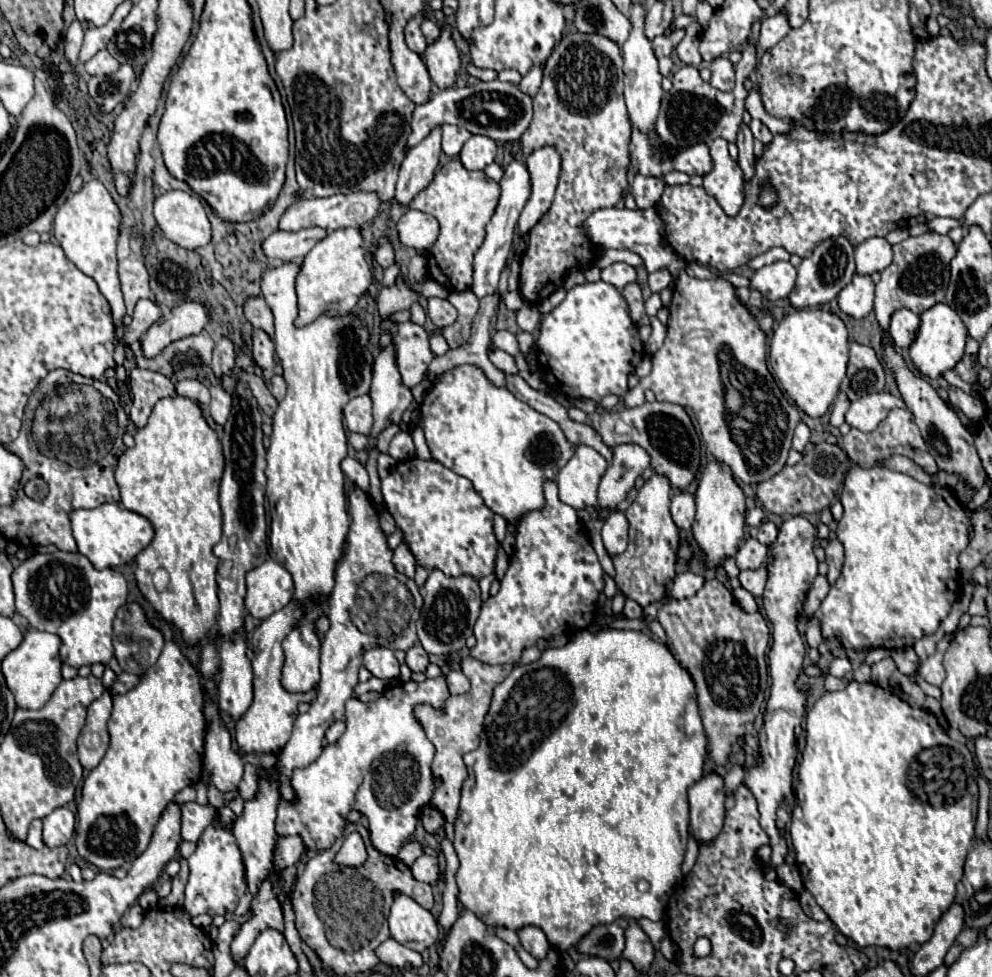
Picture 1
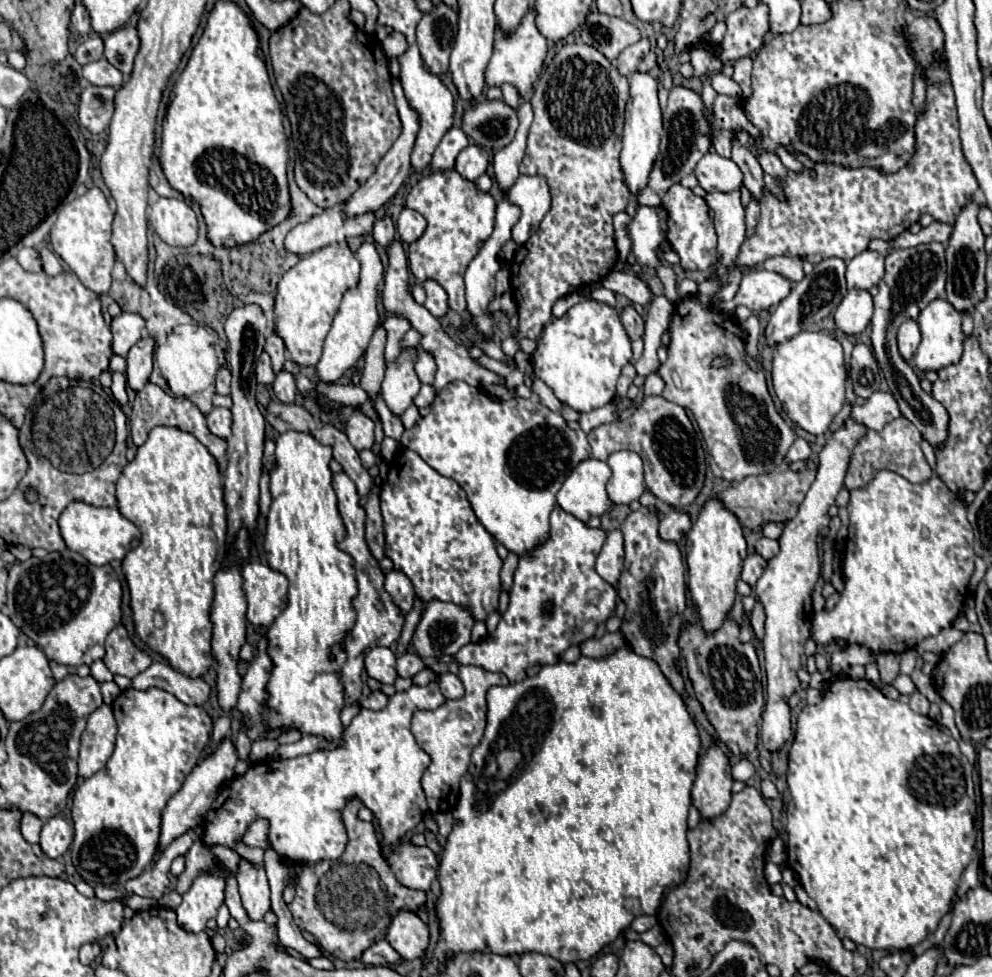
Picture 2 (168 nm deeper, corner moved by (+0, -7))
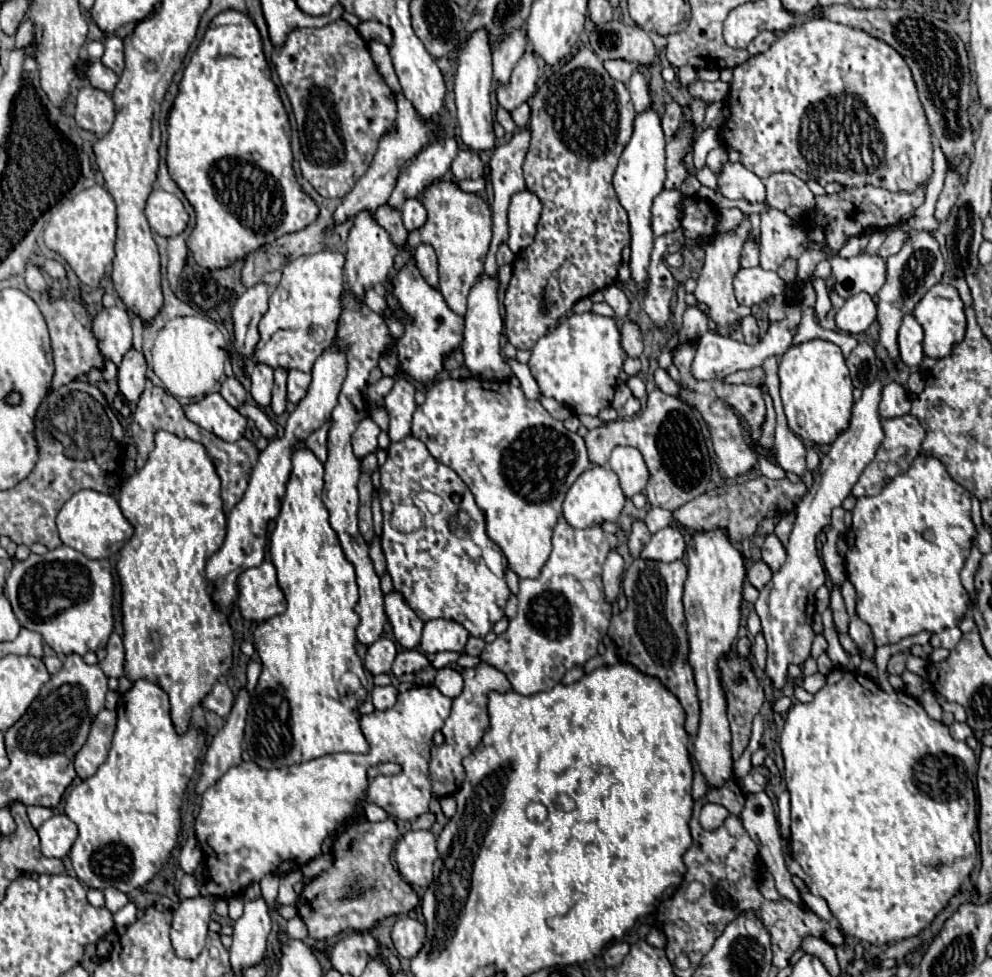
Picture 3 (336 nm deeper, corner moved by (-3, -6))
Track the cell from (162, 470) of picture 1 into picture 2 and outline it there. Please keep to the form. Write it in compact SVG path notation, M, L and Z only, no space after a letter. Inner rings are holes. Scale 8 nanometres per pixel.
M156 426L150 432L146 444L138 448L134 462L124 468L116 484L116 498L122 516L134 522L142 532L140 544L130 550L122 562L122 572L130 590L130 608L136 636L150 650L164 656L176 672L188 678L200 678L212 664L212 578L222 568L226 558L226 508L216 460L206 450L206 446L196 440L196 436L178 428Z

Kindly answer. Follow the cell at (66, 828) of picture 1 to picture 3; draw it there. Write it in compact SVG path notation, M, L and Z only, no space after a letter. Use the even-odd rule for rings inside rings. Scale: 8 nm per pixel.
M53 815L37 829L37 833L45 857L65 857L77 839L77 825L67 815Z

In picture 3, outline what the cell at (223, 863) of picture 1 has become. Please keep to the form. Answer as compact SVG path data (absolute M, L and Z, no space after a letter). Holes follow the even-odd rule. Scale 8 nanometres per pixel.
M197 895L179 903L171 927L171 943L179 957L195 959L205 947L207 925L211 921L215 901L217 897L213 895Z

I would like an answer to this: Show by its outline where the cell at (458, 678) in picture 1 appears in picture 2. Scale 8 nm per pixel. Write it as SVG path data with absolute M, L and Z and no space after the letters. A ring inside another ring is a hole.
M452 672L440 674L438 684L440 684L440 690L444 692L446 698L460 698L460 696L464 696L464 684L462 684L460 678L458 678L456 674L452 674Z

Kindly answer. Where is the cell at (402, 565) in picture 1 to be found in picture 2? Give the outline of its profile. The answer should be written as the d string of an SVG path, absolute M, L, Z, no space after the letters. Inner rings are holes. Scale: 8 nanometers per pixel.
M392 570L386 574L386 586L384 588L392 596L394 604L400 608L400 614L406 616L414 606L414 588L412 588L412 582L408 580L408 576Z

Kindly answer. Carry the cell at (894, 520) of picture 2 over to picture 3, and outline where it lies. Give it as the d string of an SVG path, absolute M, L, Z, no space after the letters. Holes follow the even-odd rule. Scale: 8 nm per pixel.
M919 455L909 471L893 477L879 495L857 499L853 525L845 535L849 545L845 565L847 577L857 589L857 617L871 627L877 647L899 643L921 631L939 633L947 627L959 625L969 601L959 571L971 553L975 535L969 491L957 485L947 475L945 467L931 457Z

